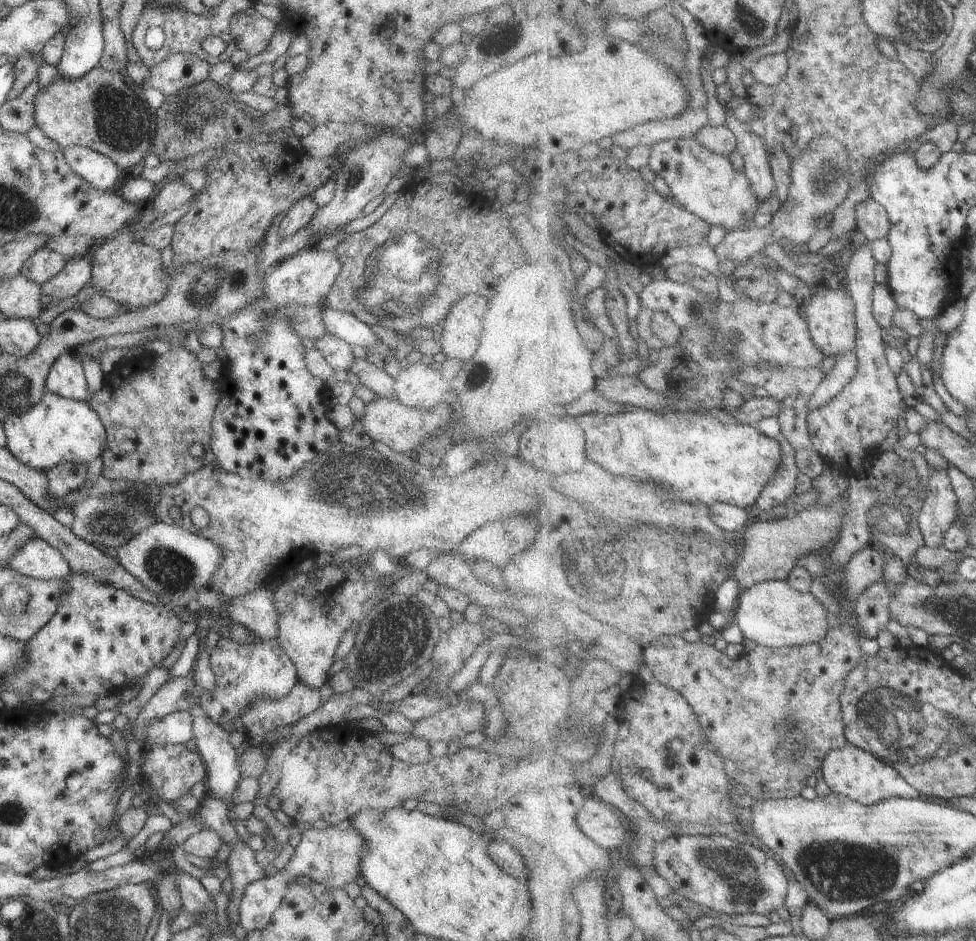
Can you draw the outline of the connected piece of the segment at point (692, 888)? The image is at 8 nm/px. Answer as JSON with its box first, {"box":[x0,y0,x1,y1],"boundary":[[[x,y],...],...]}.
{"box":[657,832,791,918],"boundary":[[[723,832],[711,835],[676,835],[657,846],[657,870],[672,884],[674,892],[698,903],[715,914],[731,918],[734,915],[762,913],[768,915],[786,906],[791,873],[781,860],[767,848],[732,840]]]}

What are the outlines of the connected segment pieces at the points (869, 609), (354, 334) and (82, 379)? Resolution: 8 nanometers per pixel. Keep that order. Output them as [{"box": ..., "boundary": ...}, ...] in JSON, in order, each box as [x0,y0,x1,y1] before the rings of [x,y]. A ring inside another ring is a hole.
[{"box":[857,581,892,638],"boundary":[[[878,581],[866,589],[857,600],[858,616],[863,622],[865,636],[878,638],[878,634],[888,626],[892,594],[886,587],[886,581]]]},{"box":[321,305,380,350],"boundary":[[[322,305],[321,319],[328,333],[345,340],[352,348],[366,350],[370,345],[380,341],[369,326],[353,314]]]},{"box":[45,351,89,401],"boundary":[[[73,351],[62,353],[50,367],[45,380],[45,390],[63,397],[88,401],[89,390],[82,361],[76,359]]]}]

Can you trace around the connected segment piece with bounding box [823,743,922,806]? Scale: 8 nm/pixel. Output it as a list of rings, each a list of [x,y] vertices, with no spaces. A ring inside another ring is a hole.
[[[849,743],[842,750],[834,750],[823,766],[823,777],[832,792],[843,794],[865,805],[901,798],[920,799],[922,792],[898,769],[886,764],[878,755],[872,754],[855,744]]]

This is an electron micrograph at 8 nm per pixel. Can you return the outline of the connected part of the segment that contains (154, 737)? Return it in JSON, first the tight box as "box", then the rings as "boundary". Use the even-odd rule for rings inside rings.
{"box":[145,711,193,746],"boundary":[[[178,711],[154,721],[147,728],[145,742],[148,743],[148,746],[176,743],[186,745],[186,742],[192,737],[193,718],[191,712]]]}

